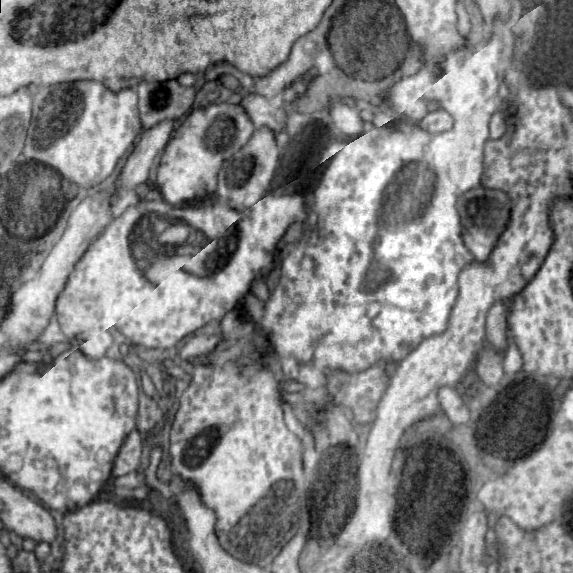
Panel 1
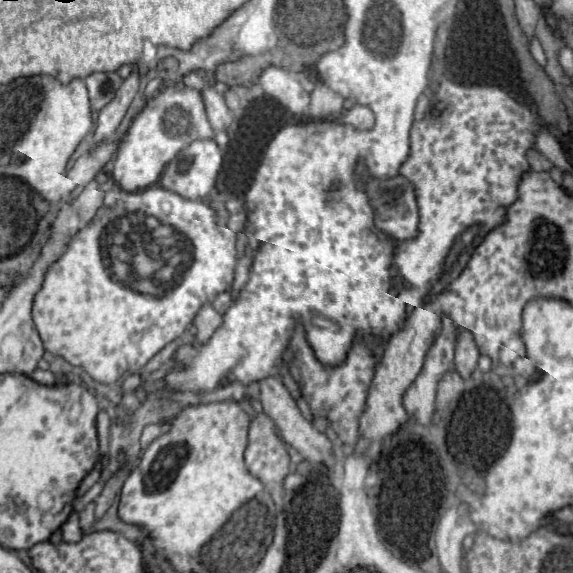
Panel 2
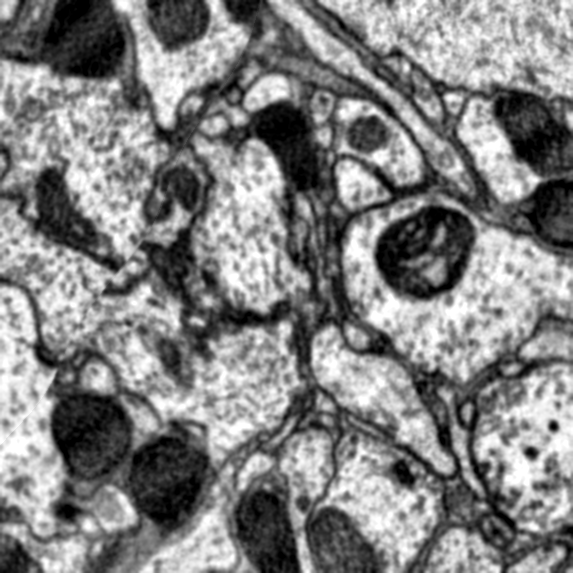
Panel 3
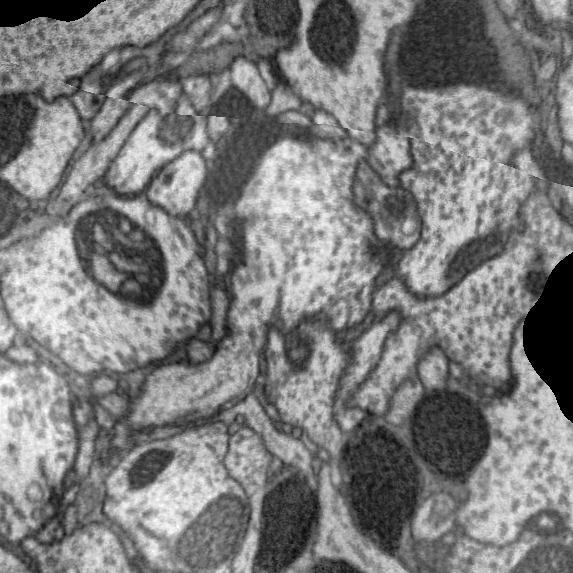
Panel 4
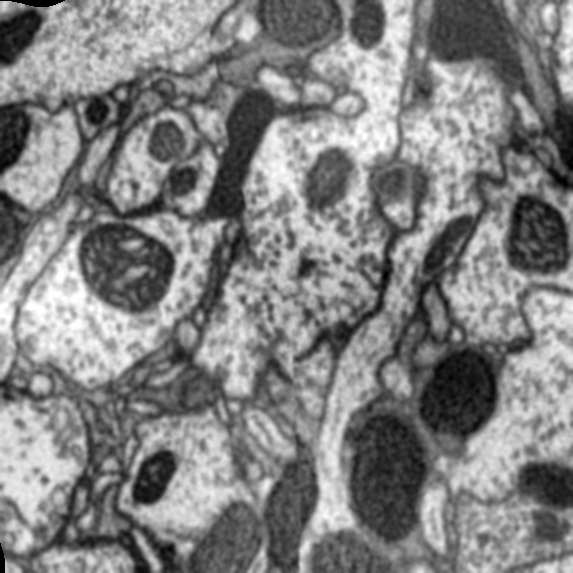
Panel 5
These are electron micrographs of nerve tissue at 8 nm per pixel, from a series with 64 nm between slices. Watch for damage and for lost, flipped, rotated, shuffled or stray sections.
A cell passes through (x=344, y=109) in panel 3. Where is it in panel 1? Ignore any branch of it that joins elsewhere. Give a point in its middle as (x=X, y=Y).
(x=214, y=134)

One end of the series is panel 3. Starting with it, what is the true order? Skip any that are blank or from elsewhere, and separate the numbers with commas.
3, 4, 2, 5, 1

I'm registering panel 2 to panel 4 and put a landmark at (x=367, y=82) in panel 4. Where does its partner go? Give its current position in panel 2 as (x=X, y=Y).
(x=413, y=77)

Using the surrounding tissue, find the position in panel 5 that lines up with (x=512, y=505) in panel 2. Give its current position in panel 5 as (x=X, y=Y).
(x=495, y=468)

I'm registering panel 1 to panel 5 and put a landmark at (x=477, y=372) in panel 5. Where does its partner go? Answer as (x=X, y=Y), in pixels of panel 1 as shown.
(x=533, y=402)

